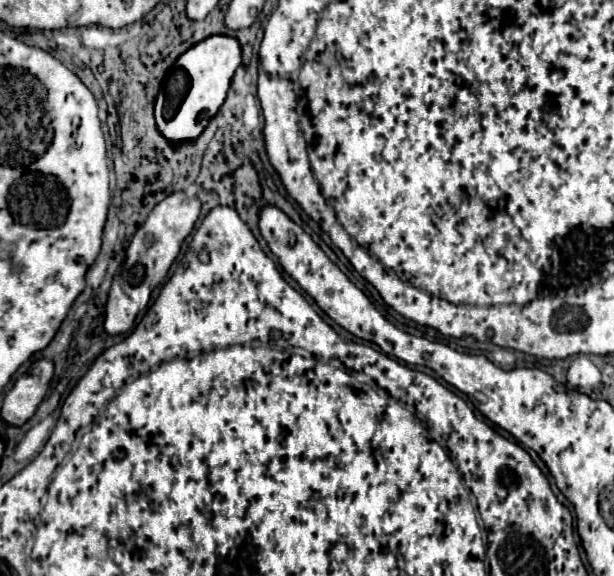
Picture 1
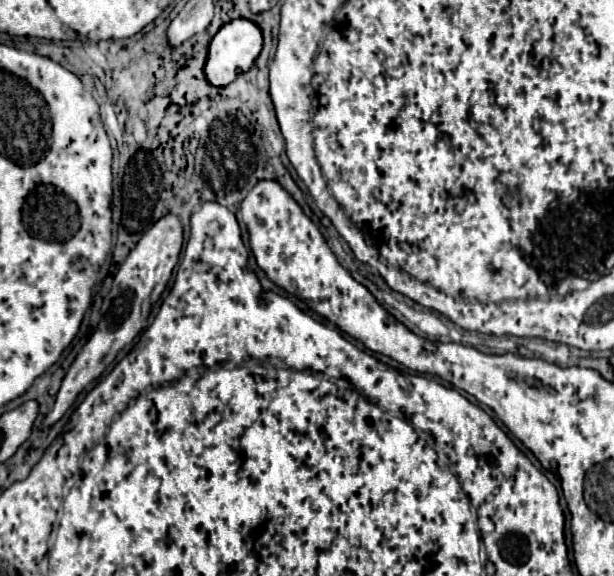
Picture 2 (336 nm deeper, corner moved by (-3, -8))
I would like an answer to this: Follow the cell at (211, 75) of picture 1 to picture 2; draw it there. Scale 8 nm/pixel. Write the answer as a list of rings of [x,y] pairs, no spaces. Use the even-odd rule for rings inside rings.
[[[240,18],[240,20],[232,20],[232,22],[224,24],[218,30],[218,34],[214,36],[214,40],[210,42],[208,58],[204,64],[206,80],[212,86],[228,86],[232,80],[236,80],[240,74],[244,74],[246,70],[252,68],[260,50],[262,50],[262,32],[254,22]]]

